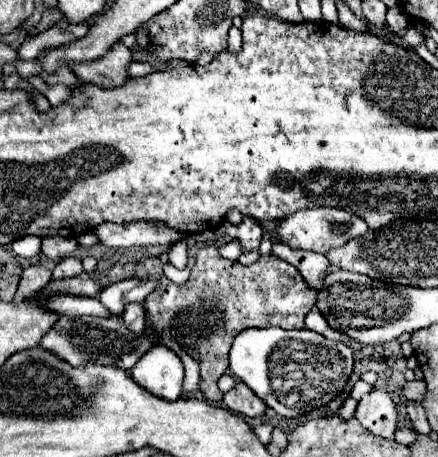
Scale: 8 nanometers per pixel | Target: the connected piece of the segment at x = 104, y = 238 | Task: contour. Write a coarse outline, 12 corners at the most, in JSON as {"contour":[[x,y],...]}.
{"contour":[[160,222],[100,224],[104,246],[172,244],[188,234]]}

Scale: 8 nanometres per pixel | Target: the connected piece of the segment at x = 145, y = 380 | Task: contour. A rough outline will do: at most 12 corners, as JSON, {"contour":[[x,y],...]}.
{"contour":[[156,346],[132,378],[164,400],[182,394],[184,366]]}

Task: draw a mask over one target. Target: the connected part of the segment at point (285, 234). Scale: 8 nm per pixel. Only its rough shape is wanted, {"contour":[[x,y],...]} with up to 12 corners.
{"contour":[[310,208],[282,218],[276,240],[326,254],[356,236],[364,220]]}

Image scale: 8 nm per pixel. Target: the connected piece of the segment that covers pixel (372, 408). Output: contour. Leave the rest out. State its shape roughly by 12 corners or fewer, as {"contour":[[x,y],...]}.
{"contour":[[386,390],[362,396],[354,416],[394,440],[398,412]]}

